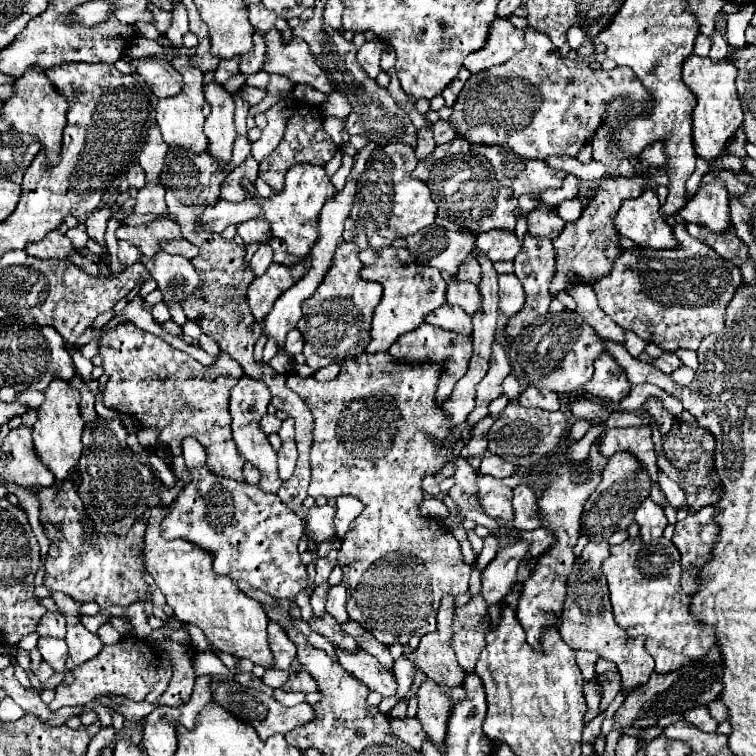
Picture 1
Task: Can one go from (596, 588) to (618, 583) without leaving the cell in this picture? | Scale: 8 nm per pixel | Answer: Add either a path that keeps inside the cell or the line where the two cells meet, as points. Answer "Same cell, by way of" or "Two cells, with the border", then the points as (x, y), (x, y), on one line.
Two cells, with the border (610, 547), (609, 557), (606, 557), (606, 560), (601, 564), (601, 572), (607, 581), (613, 616), (618, 624)

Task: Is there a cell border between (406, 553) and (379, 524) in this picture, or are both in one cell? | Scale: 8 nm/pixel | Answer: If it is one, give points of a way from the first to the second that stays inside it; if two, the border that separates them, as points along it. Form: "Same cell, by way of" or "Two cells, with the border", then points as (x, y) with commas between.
Same cell, by way of (392, 538)

